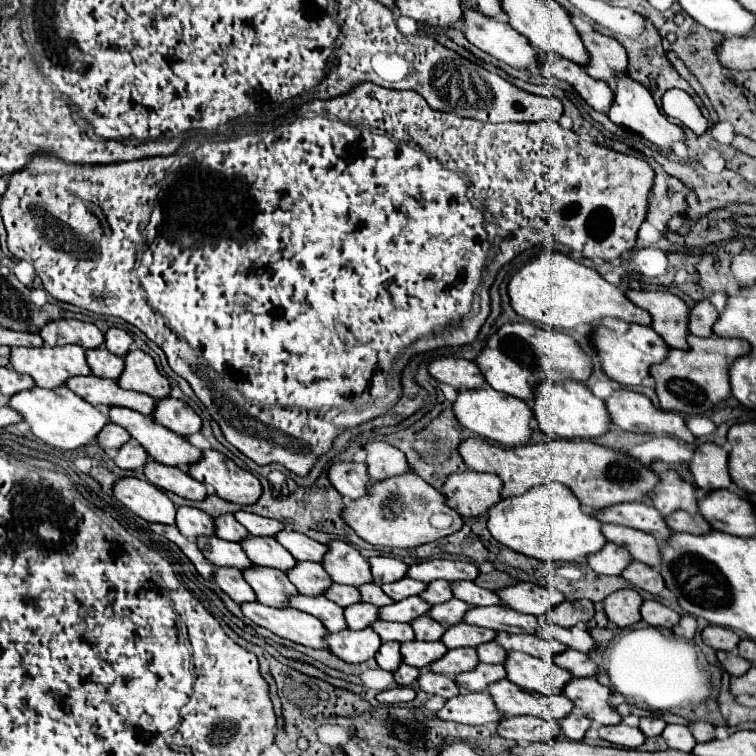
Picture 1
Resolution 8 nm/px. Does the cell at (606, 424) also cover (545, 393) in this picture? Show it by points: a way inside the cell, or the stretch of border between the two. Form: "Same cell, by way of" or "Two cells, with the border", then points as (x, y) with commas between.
Same cell, by way of (574, 404)

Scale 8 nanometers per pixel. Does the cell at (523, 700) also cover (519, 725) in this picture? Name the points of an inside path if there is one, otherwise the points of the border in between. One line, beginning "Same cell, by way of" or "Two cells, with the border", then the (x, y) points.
Two cells, with the border (503, 716), (530, 715), (539, 716), (541, 719), (559, 721)

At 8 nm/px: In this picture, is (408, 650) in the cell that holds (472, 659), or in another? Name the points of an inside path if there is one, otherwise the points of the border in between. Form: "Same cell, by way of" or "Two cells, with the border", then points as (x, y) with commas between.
Two cells, with the border (423, 670), (432, 662), (442, 658), (449, 649)

